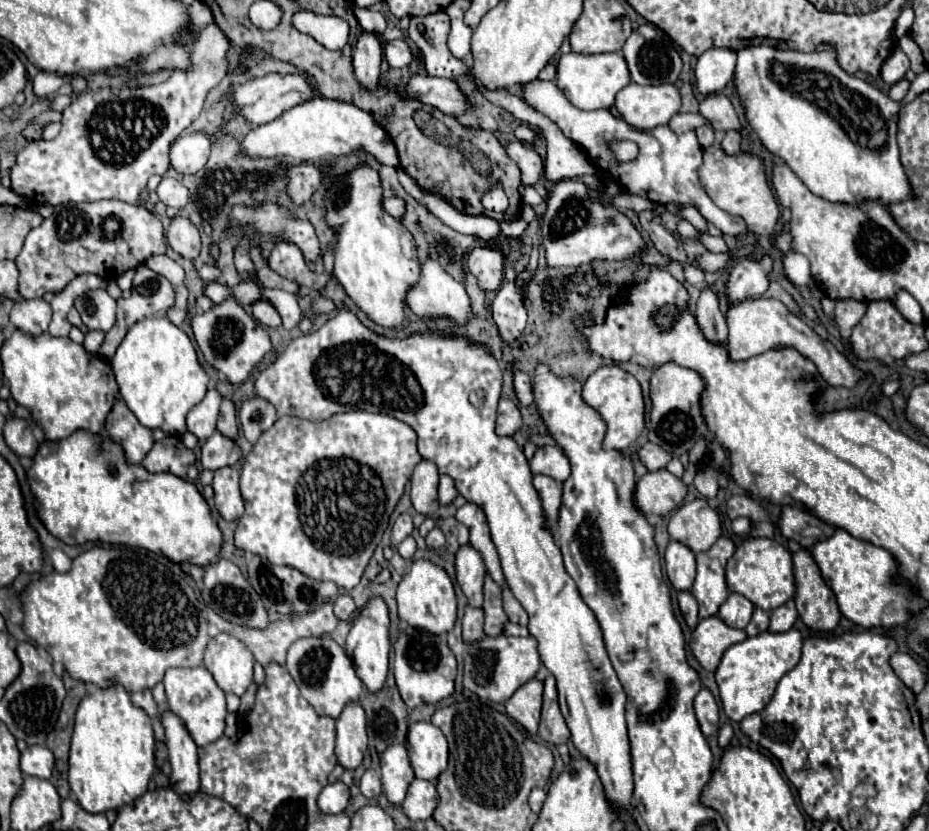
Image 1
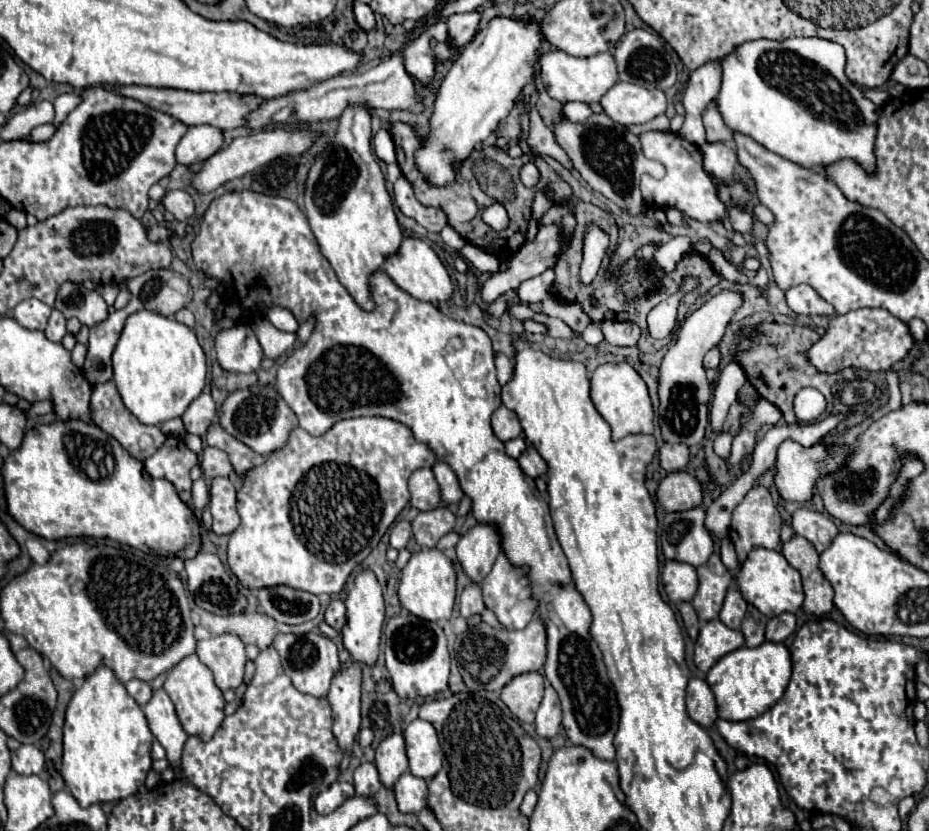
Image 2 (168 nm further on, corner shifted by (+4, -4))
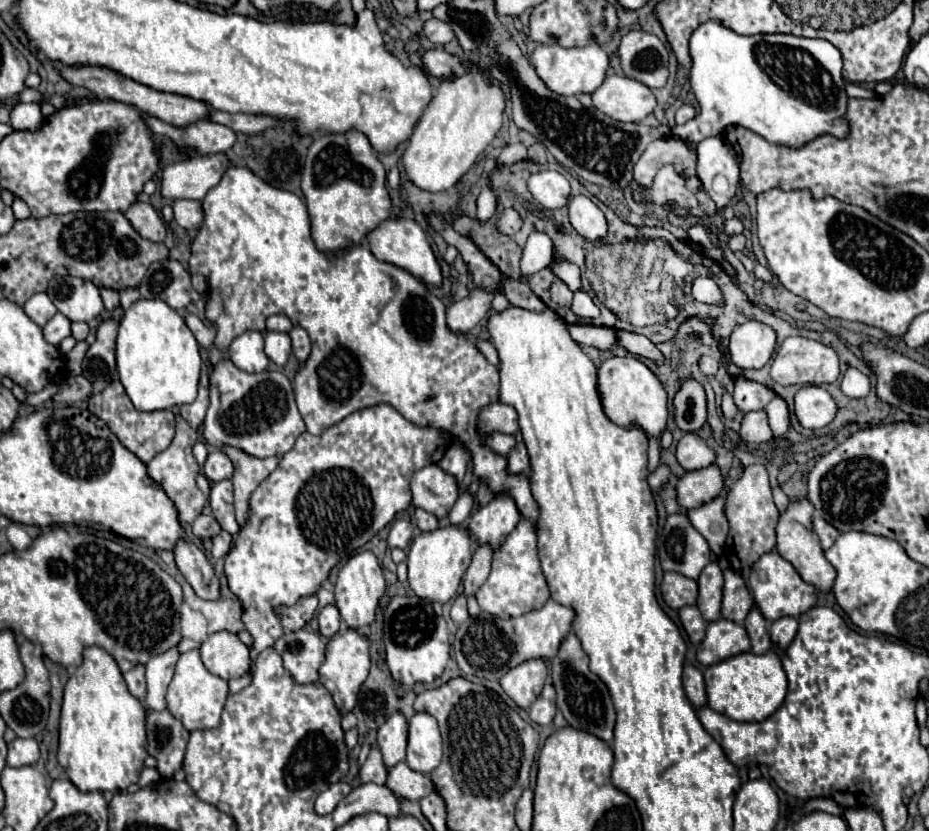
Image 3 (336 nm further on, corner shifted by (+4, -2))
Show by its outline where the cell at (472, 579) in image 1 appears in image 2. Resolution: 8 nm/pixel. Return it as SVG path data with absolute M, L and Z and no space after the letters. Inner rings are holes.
M477 523L461 535L455 549L457 561L467 577L475 583L481 583L501 553L501 535L495 525Z

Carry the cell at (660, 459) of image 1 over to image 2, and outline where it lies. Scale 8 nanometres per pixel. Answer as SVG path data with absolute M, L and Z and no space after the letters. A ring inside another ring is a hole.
M665 443L659 449L659 459L661 459L661 467L669 473L673 471L683 471L689 461L691 461L691 453L689 447L685 447L683 443Z

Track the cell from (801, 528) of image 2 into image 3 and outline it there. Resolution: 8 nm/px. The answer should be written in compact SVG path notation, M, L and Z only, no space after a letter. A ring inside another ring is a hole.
M813 517L813 531L821 539L823 549L829 549L835 543L835 539L839 537L839 531L831 523L827 523L823 517Z

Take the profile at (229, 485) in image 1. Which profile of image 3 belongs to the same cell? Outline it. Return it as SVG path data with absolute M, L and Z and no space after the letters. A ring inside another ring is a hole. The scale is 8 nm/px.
M225 479L225 481L211 483L209 501L211 501L213 517L217 519L221 529L229 531L235 537L239 531L239 523L237 523L235 513L233 513L233 485L231 485L231 481Z

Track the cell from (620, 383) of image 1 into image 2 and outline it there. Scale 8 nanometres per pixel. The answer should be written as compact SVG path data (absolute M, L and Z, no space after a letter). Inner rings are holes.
M605 363L591 375L591 399L603 419L611 425L613 439L623 439L633 433L653 433L653 403L641 375L629 363Z

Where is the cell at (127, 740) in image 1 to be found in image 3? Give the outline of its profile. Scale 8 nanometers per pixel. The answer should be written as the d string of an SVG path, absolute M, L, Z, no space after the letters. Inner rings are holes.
M99 647L85 649L81 667L65 685L59 723L59 765L83 793L117 793L139 781L145 757L145 707L127 691L125 679L109 653Z

